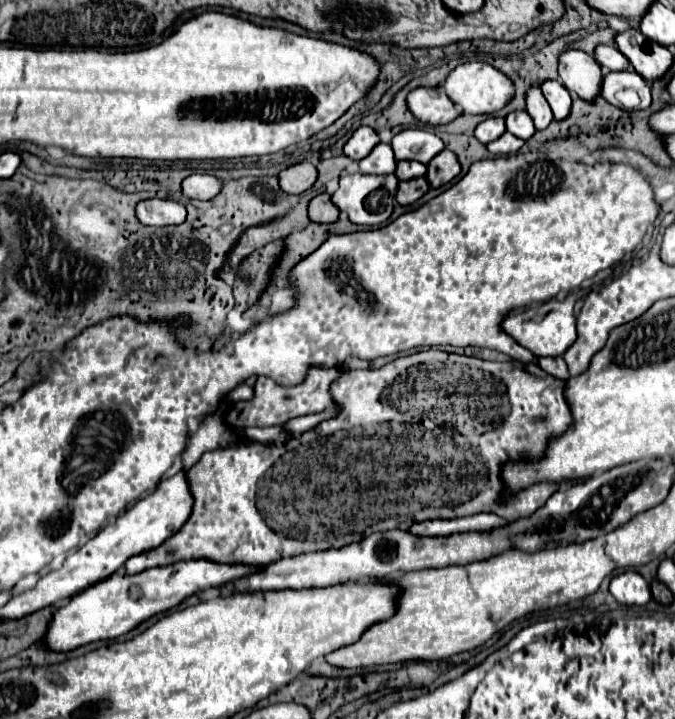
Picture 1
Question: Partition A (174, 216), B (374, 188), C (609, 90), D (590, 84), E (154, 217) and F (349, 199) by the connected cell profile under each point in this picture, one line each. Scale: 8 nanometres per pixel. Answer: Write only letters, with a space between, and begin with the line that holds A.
A E
B F
C
D

